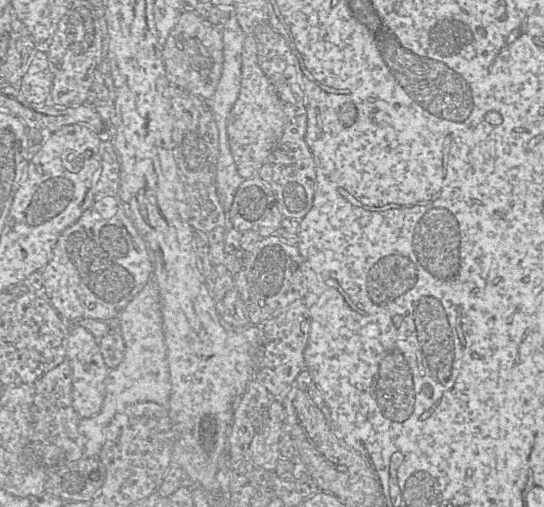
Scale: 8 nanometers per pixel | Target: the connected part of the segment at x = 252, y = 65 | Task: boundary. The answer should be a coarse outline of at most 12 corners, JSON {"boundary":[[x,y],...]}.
{"boundary":[[243,43],[241,87],[227,119],[243,179],[258,176],[282,131],[281,100]]}

